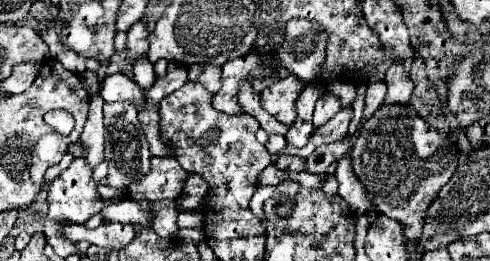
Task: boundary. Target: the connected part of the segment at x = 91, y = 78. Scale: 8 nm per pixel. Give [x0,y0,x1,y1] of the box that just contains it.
[81,70,99,98]

